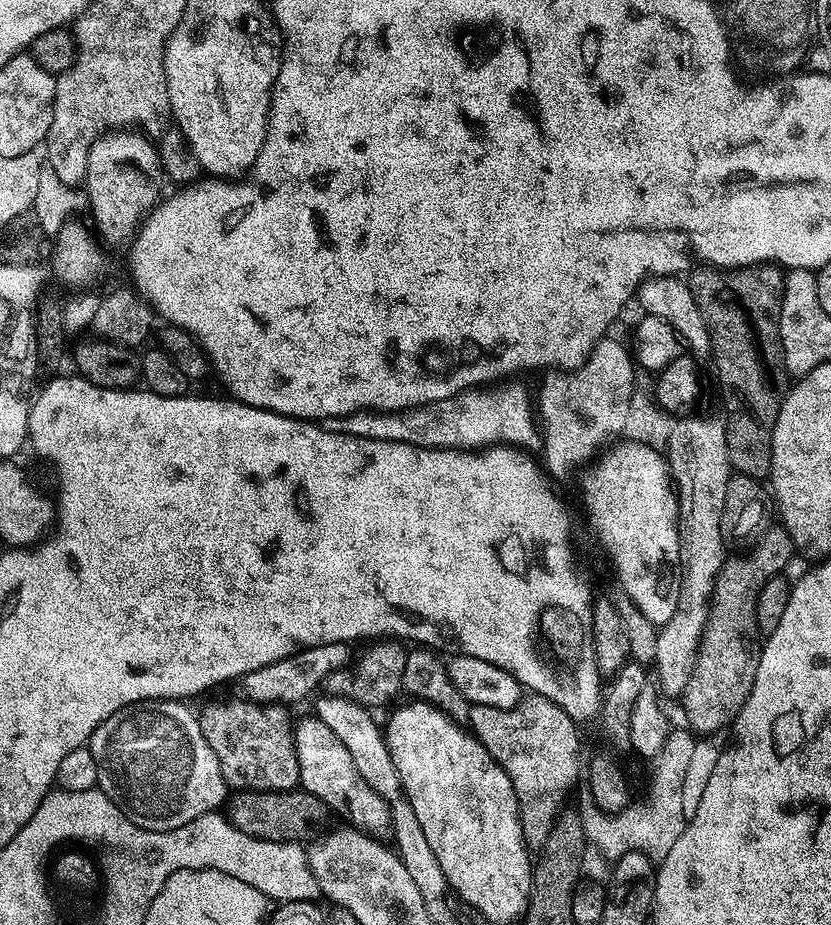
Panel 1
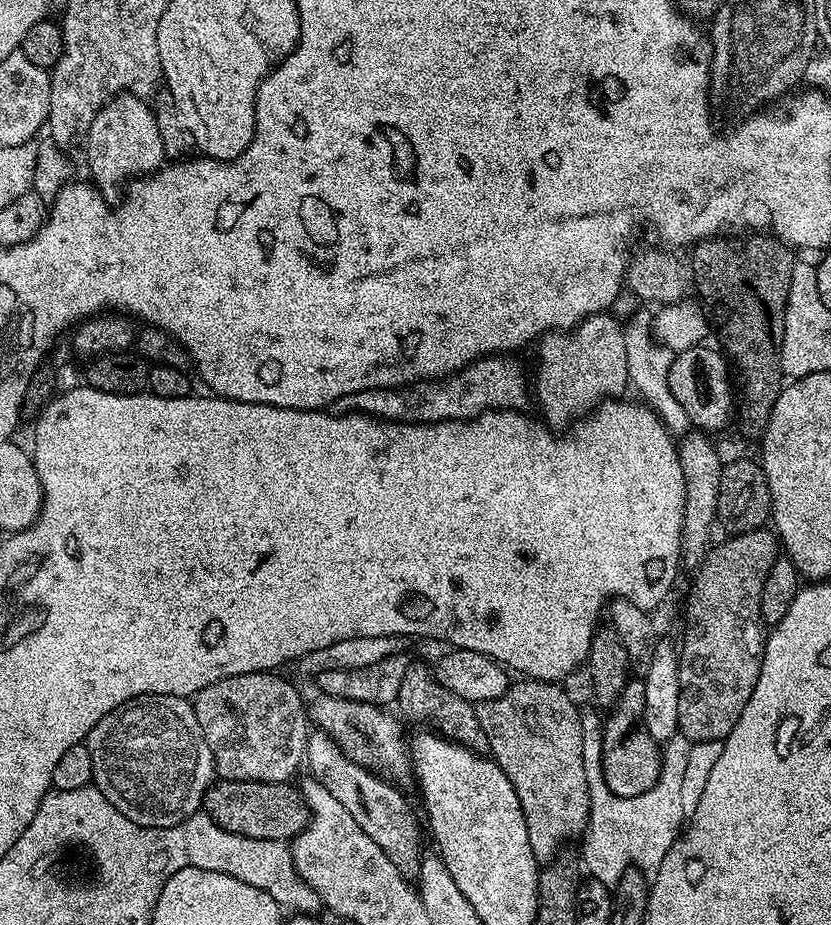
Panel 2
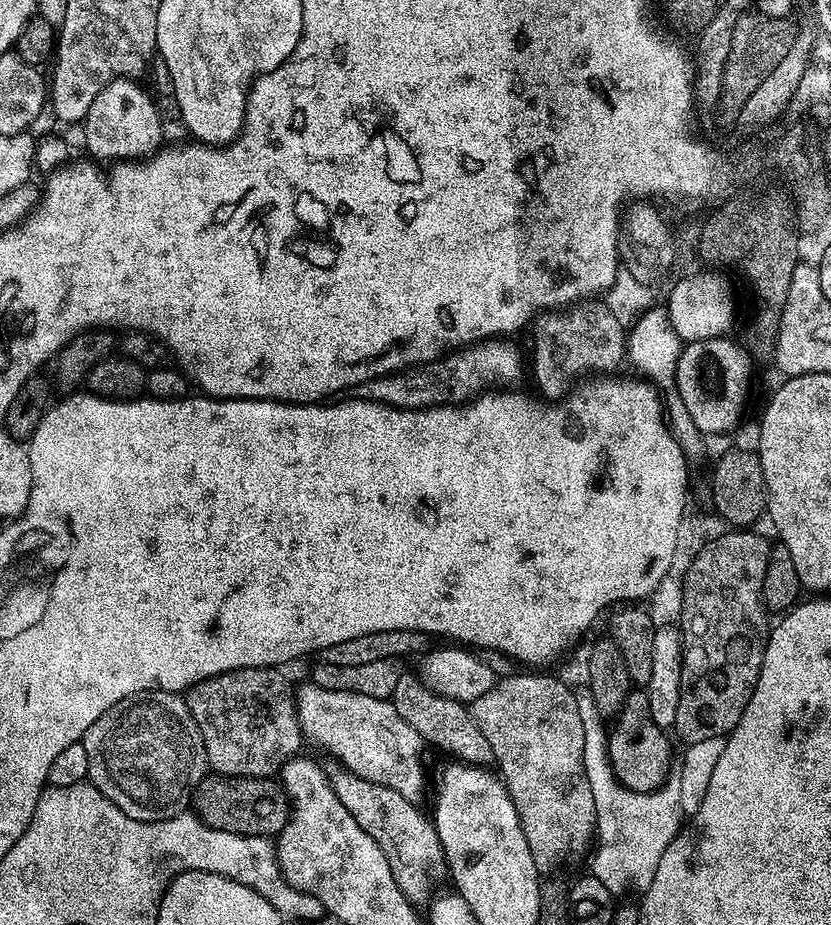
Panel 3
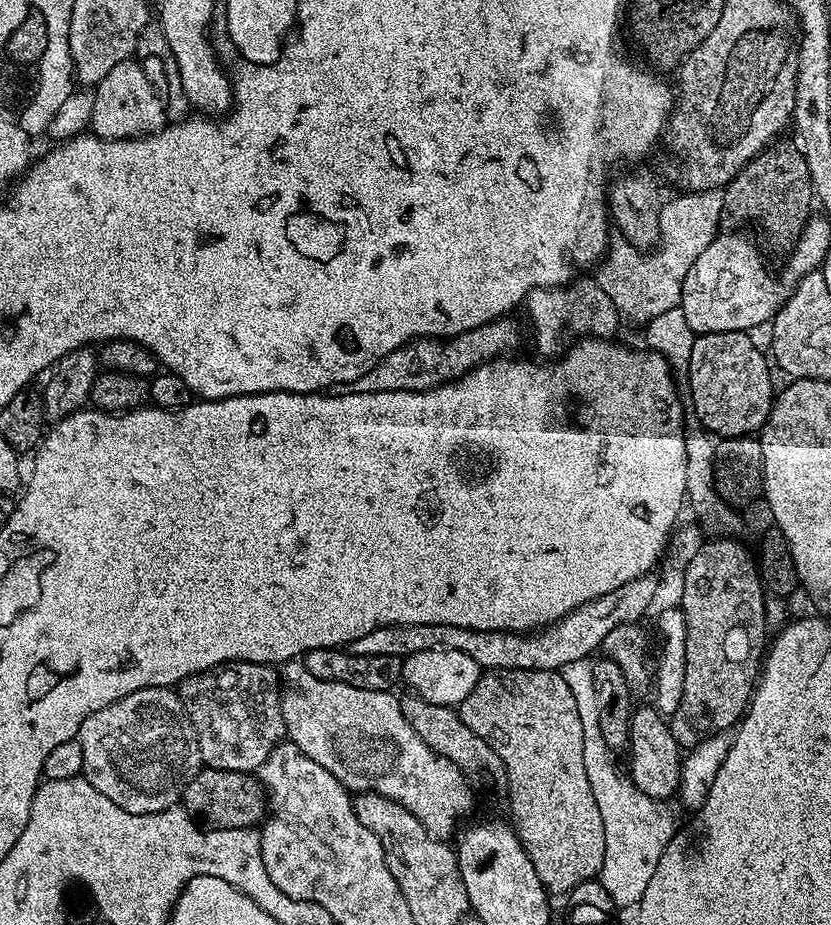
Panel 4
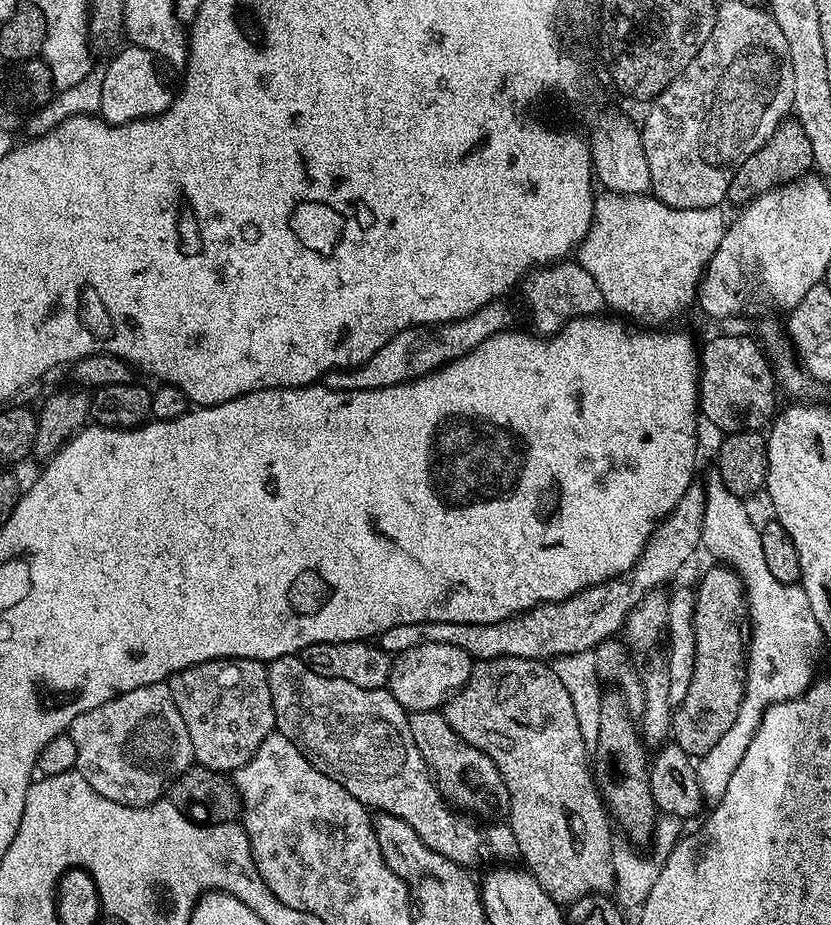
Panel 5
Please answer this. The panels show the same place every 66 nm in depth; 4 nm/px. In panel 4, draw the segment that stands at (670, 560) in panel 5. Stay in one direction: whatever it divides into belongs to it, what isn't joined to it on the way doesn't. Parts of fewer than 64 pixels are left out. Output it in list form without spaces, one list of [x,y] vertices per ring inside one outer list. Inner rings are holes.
[[[649,574],[641,576],[639,580],[630,582],[618,590],[614,590],[605,596],[599,596],[597,600],[586,602],[578,606],[570,614],[566,614],[555,624],[537,631],[535,634],[521,634],[518,632],[479,632],[470,630],[462,626],[442,626],[441,624],[395,624],[394,626],[378,626],[378,630],[370,630],[370,634],[365,634],[358,638],[350,646],[351,652],[359,656],[369,656],[370,658],[398,658],[404,661],[410,654],[422,654],[422,650],[458,650],[461,654],[467,654],[469,658],[474,658],[478,662],[481,670],[489,672],[501,672],[502,670],[546,670],[547,672],[559,672],[570,662],[589,659],[600,647],[600,643],[614,630],[614,626],[623,624],[634,624],[643,621],[647,617],[648,607],[654,595],[657,577]]]

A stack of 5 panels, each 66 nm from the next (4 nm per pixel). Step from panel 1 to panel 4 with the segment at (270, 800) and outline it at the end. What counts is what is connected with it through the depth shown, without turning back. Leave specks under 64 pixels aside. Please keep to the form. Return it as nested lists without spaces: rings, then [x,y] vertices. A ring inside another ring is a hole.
[[[207,766],[187,786],[181,805],[200,828],[207,830],[253,829],[267,817],[267,795],[253,775]]]

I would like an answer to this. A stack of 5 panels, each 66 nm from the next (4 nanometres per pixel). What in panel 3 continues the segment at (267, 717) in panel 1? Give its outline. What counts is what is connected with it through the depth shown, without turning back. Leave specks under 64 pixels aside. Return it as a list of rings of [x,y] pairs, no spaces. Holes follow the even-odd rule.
[[[279,667],[274,668],[239,668],[238,670],[230,670],[223,672],[217,676],[206,678],[202,682],[198,682],[193,688],[188,689],[186,699],[188,709],[194,718],[194,722],[198,726],[198,730],[202,734],[202,742],[206,746],[206,758],[208,759],[208,767],[213,773],[221,776],[256,776],[256,777],[275,777],[283,768],[287,760],[292,759],[300,751],[300,744],[303,745],[303,732],[300,730],[300,724],[297,722],[296,716],[296,698],[294,695],[293,685],[288,685],[288,680],[283,676]]]

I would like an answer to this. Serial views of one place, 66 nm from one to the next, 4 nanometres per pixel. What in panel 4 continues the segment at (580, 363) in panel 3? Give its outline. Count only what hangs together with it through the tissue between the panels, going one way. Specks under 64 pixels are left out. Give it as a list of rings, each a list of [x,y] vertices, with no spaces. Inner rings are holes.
[[[595,279],[576,280],[558,288],[536,288],[526,298],[528,316],[536,331],[536,348],[541,357],[556,358],[581,338],[612,338],[622,328],[614,304]]]

